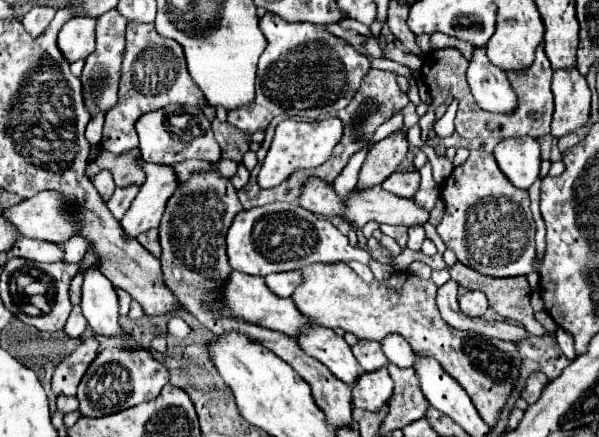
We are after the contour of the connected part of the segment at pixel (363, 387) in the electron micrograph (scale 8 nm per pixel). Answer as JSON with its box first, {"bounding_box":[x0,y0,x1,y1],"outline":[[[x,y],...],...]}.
{"bounding_box":[352,369,392,411],"outline":[[[376,369],[376,373],[362,373],[360,381],[352,385],[352,403],[354,407],[378,411],[392,395],[392,379],[386,369]]]}

